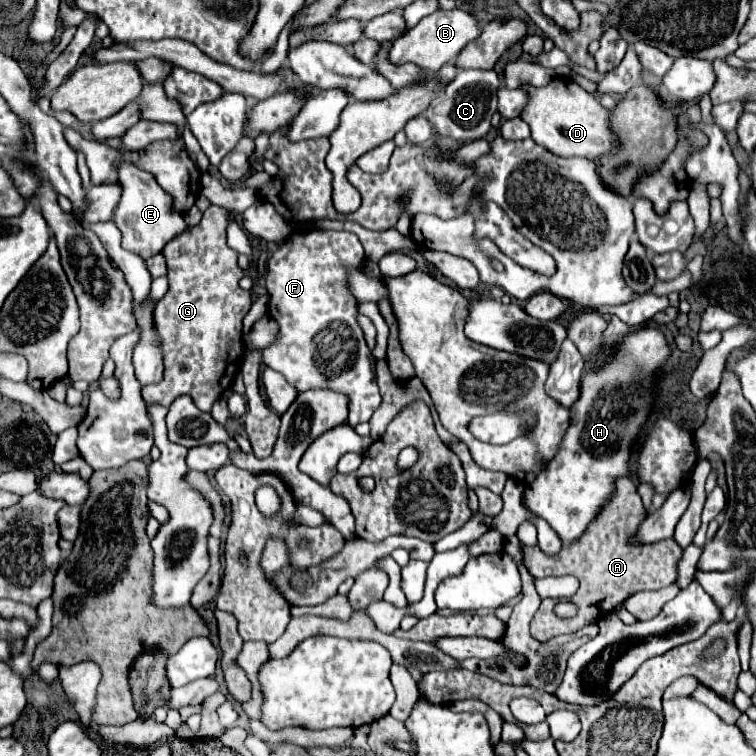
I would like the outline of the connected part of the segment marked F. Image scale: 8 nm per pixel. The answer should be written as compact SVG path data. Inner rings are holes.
M308 231L304 235L292 237L280 249L276 249L268 259L266 289L270 293L268 315L278 321L280 335L272 347L262 351L262 363L282 373L288 379L288 383L292 383L298 391L306 391L312 387L328 387L348 395L350 399L348 423L352 427L356 427L362 421L368 421L382 401L374 379L370 349L356 323L358 303L346 285L346 267L348 265L358 267L362 263L360 259L364 259L364 249L358 237L346 231Z

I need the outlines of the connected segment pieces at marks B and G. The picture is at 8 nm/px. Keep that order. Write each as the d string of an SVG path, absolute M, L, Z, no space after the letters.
M450 9L450 11L436 11L428 17L424 17L416 27L408 29L400 39L392 43L390 49L390 61L400 65L400 63L414 63L420 69L436 71L444 63L450 63L456 59L456 55L478 35L482 33L476 17L464 9Z
M208 207L202 221L190 227L186 233L174 237L162 251L168 265L170 289L166 297L154 309L154 331L160 337L160 349L164 357L164 379L158 385L148 385L142 389L142 397L148 403L170 405L180 395L192 395L194 403L202 411L210 411L212 403L230 387L234 375L240 369L244 343L242 343L242 319L248 313L252 301L250 291L244 291L238 281L244 271L238 267L238 253L226 245L226 225L228 211L222 207Z

